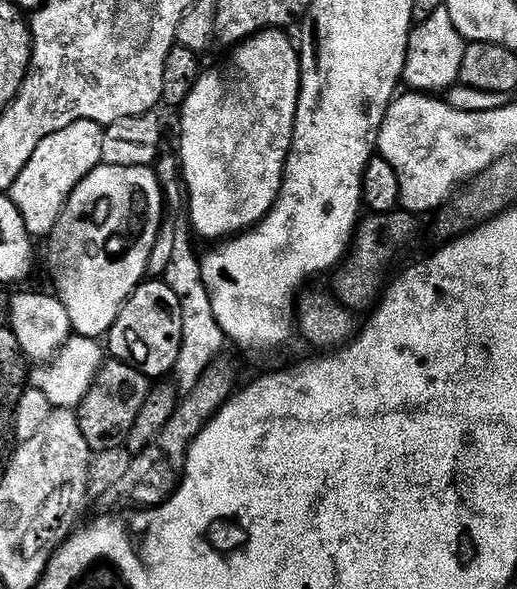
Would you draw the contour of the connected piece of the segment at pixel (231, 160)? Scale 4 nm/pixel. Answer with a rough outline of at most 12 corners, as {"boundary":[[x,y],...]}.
{"boundary":[[250,36],[181,107],[191,224],[254,228],[283,185],[300,49]]}

